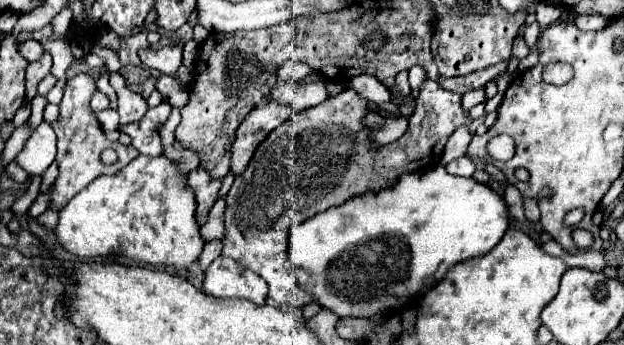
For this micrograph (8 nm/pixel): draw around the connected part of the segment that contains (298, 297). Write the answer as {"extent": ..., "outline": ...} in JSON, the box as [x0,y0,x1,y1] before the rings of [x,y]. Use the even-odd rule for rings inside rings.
{"extent":[223,81,471,309],"outline":[[[425,81],[420,87],[405,135],[373,149],[373,141],[369,139],[371,131],[365,127],[365,117],[369,113],[367,103],[369,101],[357,91],[345,89],[319,107],[295,113],[273,129],[257,147],[251,163],[235,177],[235,183],[225,197],[227,231],[223,237],[223,255],[261,275],[269,285],[269,297],[279,305],[303,309],[307,303],[315,301],[285,269],[291,227],[329,207],[337,207],[355,195],[381,191],[395,183],[397,175],[405,171],[419,171],[421,167],[437,165],[449,135],[459,125],[471,123],[471,117],[461,109],[459,93],[443,89],[437,81]]]}

